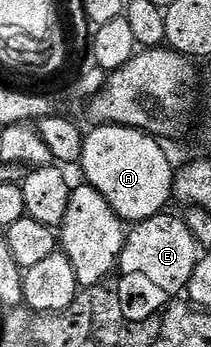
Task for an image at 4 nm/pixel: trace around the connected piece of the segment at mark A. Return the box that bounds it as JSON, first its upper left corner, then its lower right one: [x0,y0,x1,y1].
[78,124,174,222]

